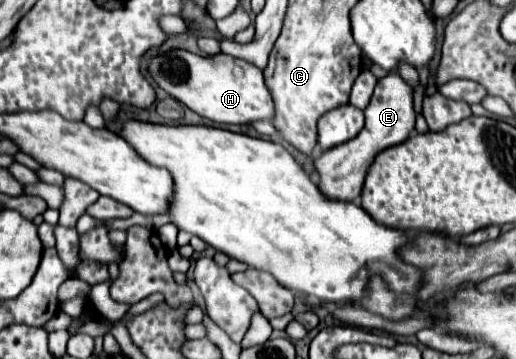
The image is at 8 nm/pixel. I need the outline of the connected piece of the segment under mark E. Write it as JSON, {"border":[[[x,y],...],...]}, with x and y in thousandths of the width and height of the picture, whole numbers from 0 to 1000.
{"border":[[[754,201],[746,217],[731,228],[723,273],[707,301],[707,357],[669,401],[641,412],[638,423],[622,423],[618,440],[607,446],[610,479],[618,490],[622,540],[638,557],[672,557],[684,563],[703,524],[707,485],[723,451],[723,440],[766,401],[777,401],[793,384],[804,351],[804,306],[800,306],[800,245],[769,206]]]}

